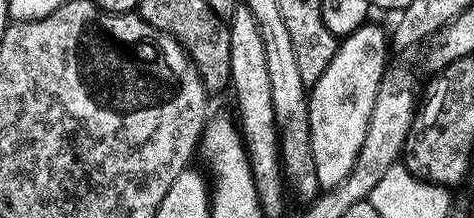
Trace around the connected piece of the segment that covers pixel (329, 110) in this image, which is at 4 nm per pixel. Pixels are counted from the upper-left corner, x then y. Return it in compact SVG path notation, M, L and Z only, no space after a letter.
M368 23L357 31L339 41L339 49L333 55L329 67L325 67L325 75L310 86L307 106L309 107L309 127L313 143L313 163L317 163L317 179L320 190L333 188L343 183L357 160L358 152L365 141L366 128L369 127L370 115L373 114L374 97L382 75L389 66L389 37L379 25Z

